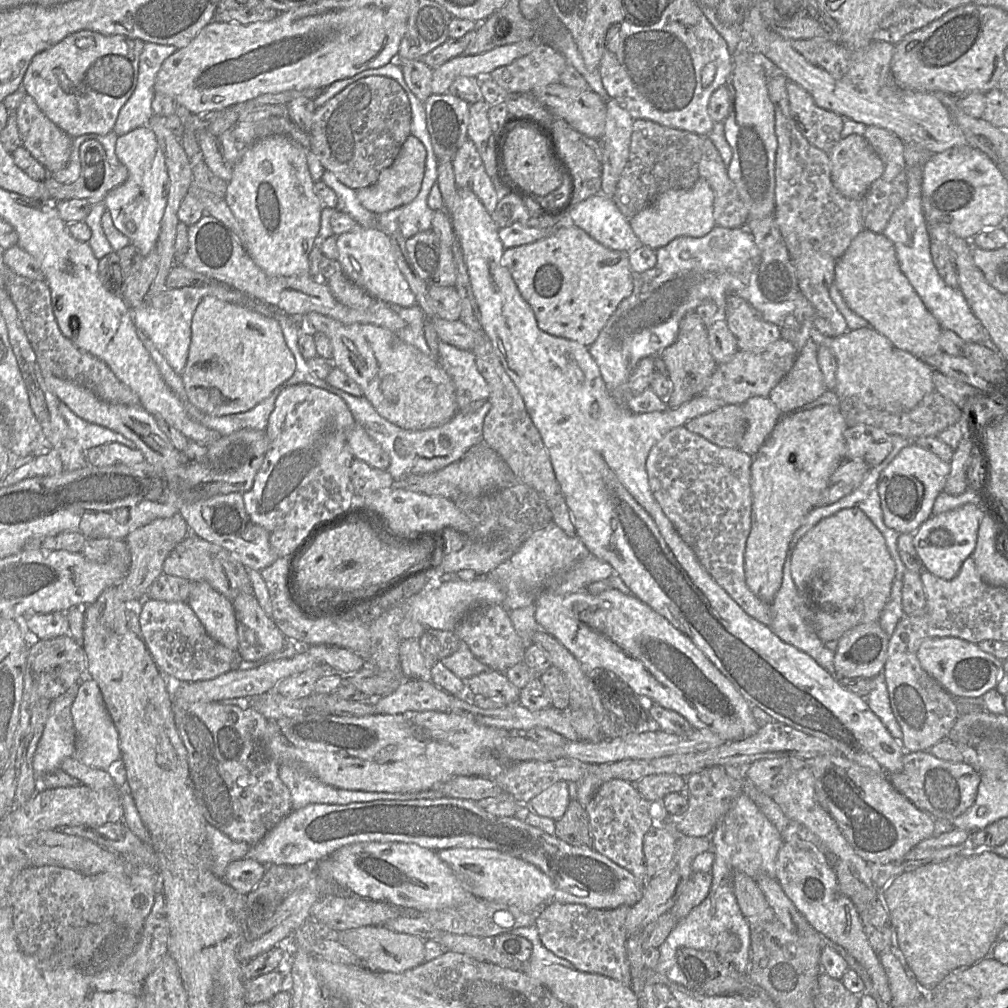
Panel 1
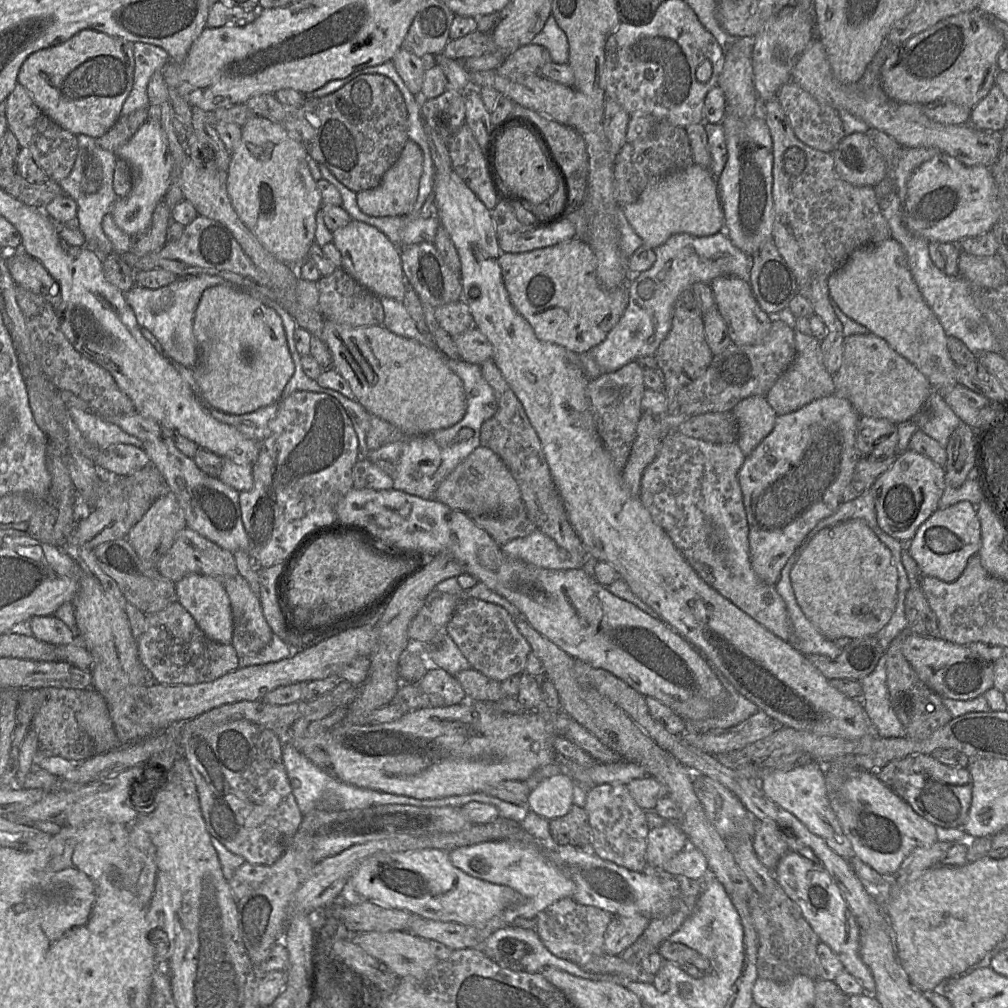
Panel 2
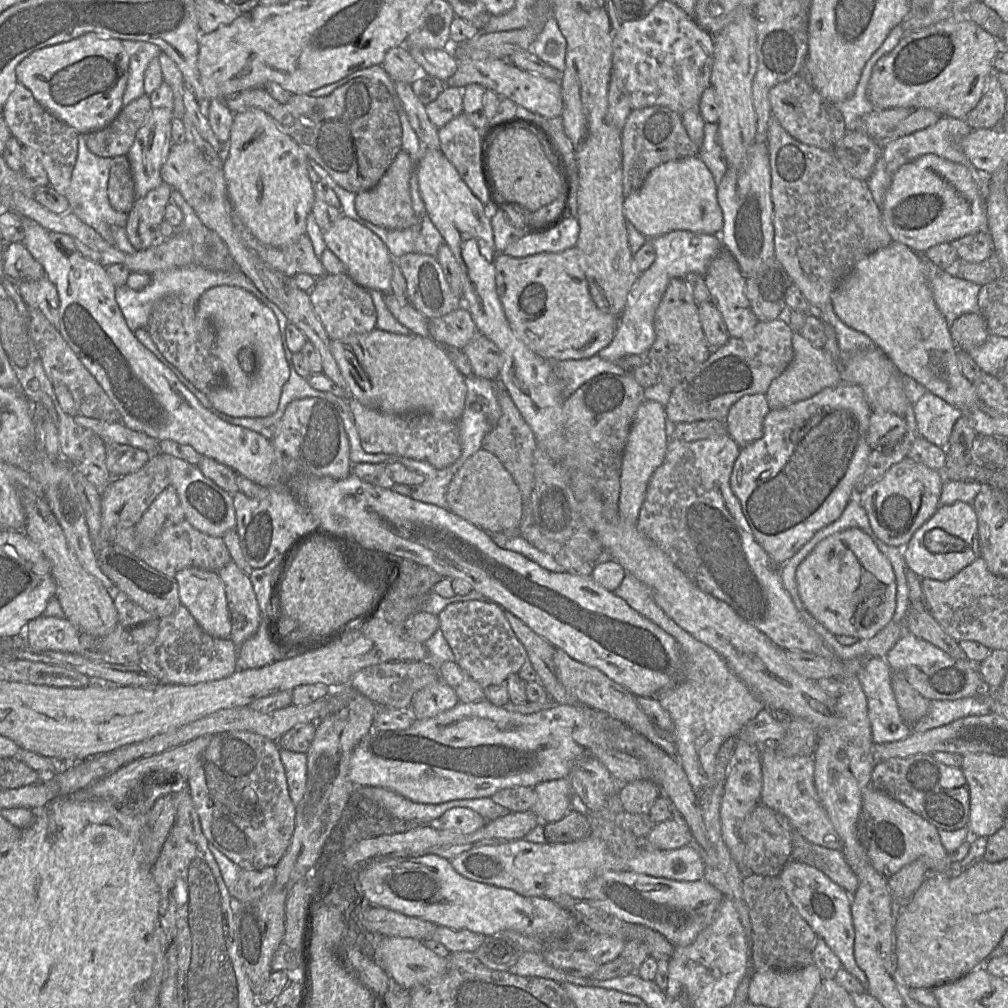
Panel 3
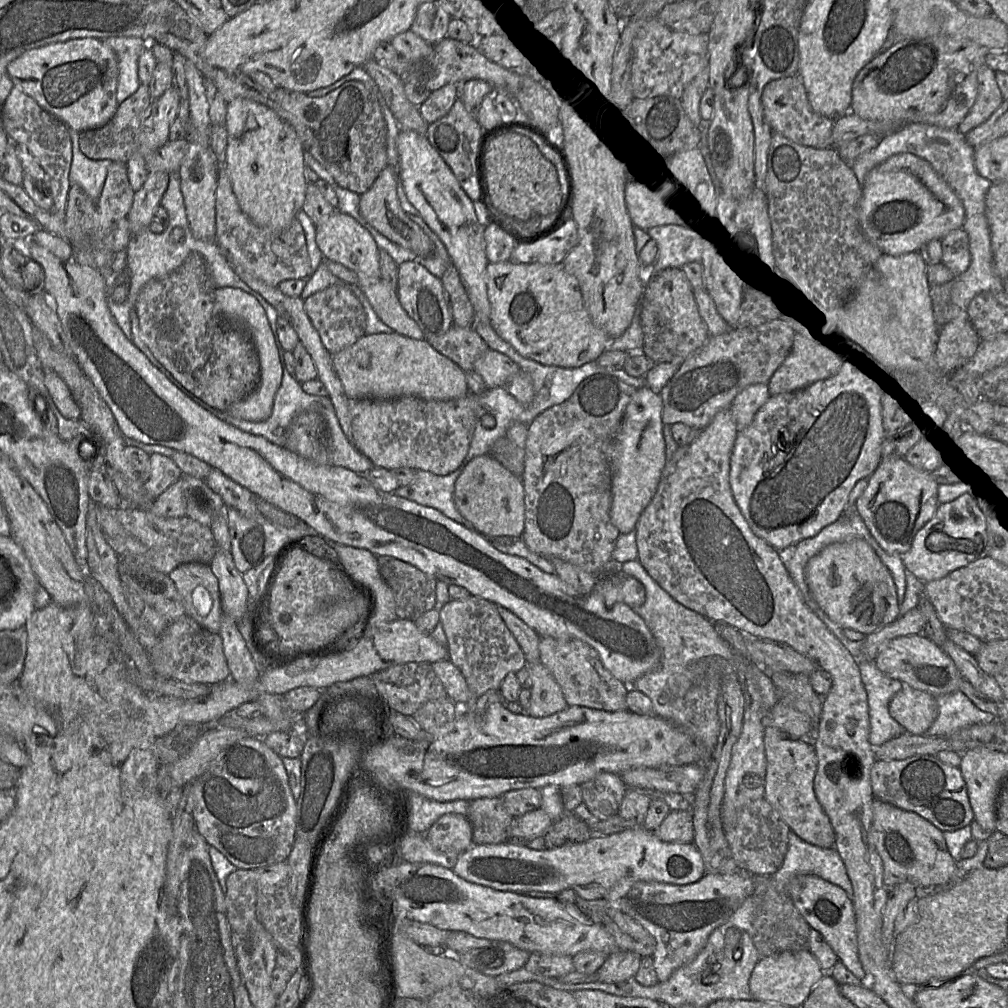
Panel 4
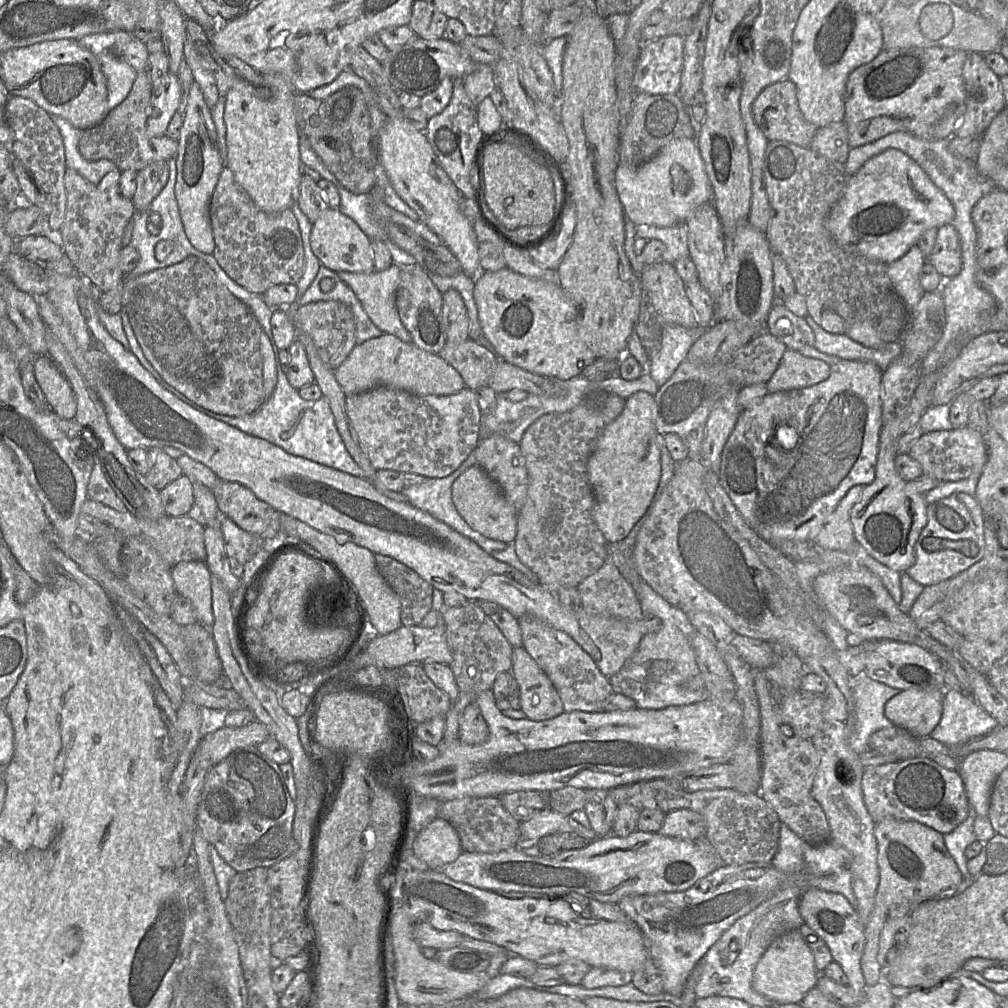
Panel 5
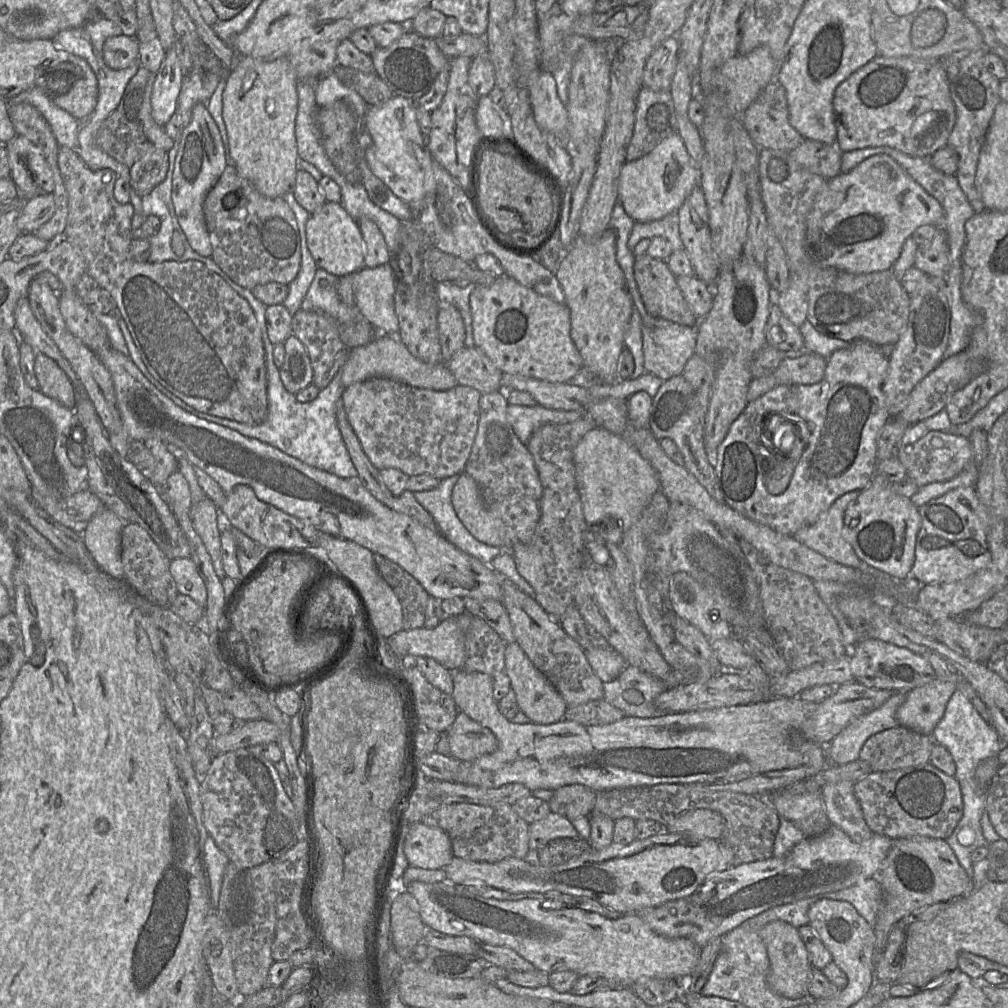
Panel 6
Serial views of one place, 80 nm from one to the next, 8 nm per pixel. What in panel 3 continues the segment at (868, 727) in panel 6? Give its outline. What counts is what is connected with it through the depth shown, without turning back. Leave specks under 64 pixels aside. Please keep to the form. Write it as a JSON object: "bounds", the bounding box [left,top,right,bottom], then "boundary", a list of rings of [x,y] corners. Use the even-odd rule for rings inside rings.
{"bounds":[858,657,912,743],"boundary":[[[885,657],[870,658],[858,673],[859,681],[867,698],[868,717],[874,743],[888,743],[901,740],[912,732],[912,727],[901,717],[891,684],[891,668]]]}

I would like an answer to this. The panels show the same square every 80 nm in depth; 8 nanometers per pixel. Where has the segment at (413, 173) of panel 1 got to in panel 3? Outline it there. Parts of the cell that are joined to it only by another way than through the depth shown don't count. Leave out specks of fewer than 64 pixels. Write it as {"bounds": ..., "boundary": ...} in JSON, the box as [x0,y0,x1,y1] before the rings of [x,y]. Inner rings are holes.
{"bounds":[355,150,419,230],"boundary":[[[400,150],[379,183],[356,195],[355,208],[358,215],[374,225],[390,230],[406,229],[417,224],[419,216],[414,212],[410,194],[410,178],[414,168],[415,163],[410,155]]]}

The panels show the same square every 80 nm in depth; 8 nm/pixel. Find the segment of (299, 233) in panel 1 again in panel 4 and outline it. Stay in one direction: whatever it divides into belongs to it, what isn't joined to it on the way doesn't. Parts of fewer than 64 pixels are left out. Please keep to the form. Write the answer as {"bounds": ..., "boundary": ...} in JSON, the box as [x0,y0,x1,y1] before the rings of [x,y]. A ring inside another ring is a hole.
{"bounds":[223,98,307,230],"boundary":[[[239,98],[227,104],[227,150],[223,169],[242,211],[257,225],[269,230],[283,230],[297,218],[305,200],[307,180],[301,142],[291,125],[272,109],[255,101]]]}

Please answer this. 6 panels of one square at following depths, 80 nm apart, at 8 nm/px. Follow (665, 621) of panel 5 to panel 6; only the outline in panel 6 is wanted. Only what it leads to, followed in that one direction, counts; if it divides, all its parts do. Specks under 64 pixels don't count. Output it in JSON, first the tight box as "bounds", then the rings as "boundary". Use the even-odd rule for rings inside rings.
{"bounds":[602,664,666,718],"boundary":[[[626,664],[616,678],[603,683],[602,700],[620,709],[624,716],[652,718],[664,715],[654,701],[666,690],[661,679]]]}

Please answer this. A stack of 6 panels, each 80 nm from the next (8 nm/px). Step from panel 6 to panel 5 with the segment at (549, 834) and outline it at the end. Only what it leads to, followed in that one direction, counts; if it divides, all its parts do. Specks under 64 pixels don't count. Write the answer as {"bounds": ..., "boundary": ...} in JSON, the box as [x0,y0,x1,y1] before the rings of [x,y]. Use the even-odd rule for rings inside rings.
{"bounds":[516,807,596,849],"boundary":[[[547,807],[528,821],[520,823],[516,848],[528,849],[537,845],[542,837],[556,832],[576,832],[590,841],[596,837],[591,828],[585,828],[571,818]]]}

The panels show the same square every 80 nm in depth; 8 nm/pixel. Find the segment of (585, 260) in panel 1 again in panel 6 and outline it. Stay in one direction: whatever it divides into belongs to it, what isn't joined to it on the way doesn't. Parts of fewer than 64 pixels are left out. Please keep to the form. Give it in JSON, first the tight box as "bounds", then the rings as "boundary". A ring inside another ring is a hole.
{"bounds":[470,273,583,382],"boundary":[[[505,273],[486,286],[476,286],[470,295],[474,345],[503,373],[519,374],[550,382],[569,382],[583,366],[582,356],[571,338],[571,310],[520,284]]]}

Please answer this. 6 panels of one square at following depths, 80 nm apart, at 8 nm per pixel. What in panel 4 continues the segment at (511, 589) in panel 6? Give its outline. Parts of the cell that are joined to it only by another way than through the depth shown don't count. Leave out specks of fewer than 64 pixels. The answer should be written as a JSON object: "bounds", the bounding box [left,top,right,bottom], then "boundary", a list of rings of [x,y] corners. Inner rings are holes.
{"bounds":[539,636,629,712],"boundary":[[[541,636],[539,652],[540,663],[560,686],[568,706],[578,705],[608,712],[627,710],[626,696],[629,686],[613,677],[584,642]]]}

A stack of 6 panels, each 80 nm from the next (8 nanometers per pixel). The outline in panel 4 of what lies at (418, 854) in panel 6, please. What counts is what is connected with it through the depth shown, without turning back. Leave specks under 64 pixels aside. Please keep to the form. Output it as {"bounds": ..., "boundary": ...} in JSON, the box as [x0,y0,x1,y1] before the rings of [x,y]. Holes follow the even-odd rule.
{"bounds":[425,813,472,853],"boundary":[[[449,813],[440,817],[425,836],[436,850],[463,853],[472,845],[472,833],[472,825],[466,815]]]}

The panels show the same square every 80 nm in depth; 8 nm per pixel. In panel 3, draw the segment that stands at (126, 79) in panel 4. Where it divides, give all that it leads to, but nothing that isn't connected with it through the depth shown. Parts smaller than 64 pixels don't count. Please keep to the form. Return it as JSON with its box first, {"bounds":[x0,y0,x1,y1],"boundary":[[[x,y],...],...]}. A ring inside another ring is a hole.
{"bounds":[121,40,162,107],"boundary":[[[121,40],[122,46],[129,56],[129,76],[123,94],[123,107],[145,94],[144,73],[153,58],[157,58],[162,50],[151,43],[134,40]]]}

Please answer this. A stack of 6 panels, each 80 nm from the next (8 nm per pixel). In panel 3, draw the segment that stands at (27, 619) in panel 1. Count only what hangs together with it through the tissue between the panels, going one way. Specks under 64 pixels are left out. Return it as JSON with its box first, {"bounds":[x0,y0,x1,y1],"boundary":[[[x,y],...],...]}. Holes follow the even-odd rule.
{"bounds":[27,614,82,654],"boundary":[[[44,614],[27,623],[27,644],[34,651],[60,651],[79,654],[82,651],[80,630],[66,617]]]}

